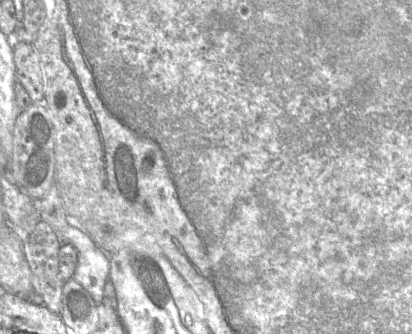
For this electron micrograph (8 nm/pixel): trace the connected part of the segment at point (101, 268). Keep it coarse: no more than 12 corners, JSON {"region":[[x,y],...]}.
{"region":[[70,224],[59,236],[77,250],[72,278],[97,304],[109,255]]}

